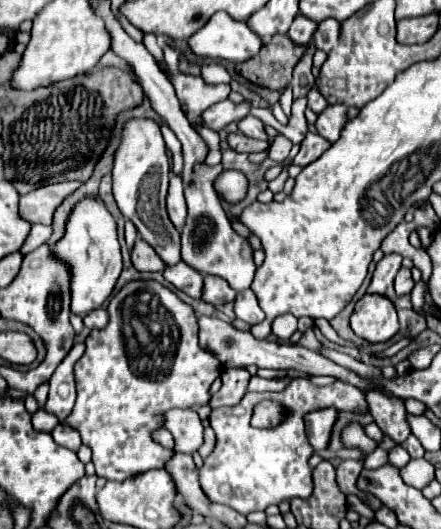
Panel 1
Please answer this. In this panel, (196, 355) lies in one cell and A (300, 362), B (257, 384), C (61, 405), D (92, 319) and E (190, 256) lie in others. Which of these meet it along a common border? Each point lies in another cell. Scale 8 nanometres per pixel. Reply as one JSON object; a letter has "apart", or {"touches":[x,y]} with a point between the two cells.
{"A":{"touches":[204,348]},"B":"apart","C":{"touches":[74,383]},"D":{"touches":[105,324]},"E":"apart"}

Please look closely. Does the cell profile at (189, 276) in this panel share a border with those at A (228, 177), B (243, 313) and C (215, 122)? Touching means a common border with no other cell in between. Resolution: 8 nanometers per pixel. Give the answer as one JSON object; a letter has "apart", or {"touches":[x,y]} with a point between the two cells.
{"A":"apart","B":"apart","C":"apart"}

